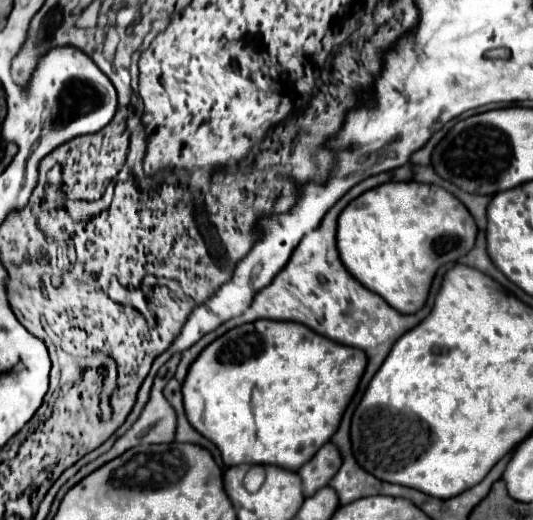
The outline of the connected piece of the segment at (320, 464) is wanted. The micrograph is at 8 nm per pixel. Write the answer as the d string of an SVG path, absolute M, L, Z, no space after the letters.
M327 442L317 456L313 456L305 466L301 466L297 472L303 478L303 486L305 486L305 496L313 496L319 488L327 486L329 480L337 474L337 470L341 468L341 452L337 450L337 446L333 442Z

